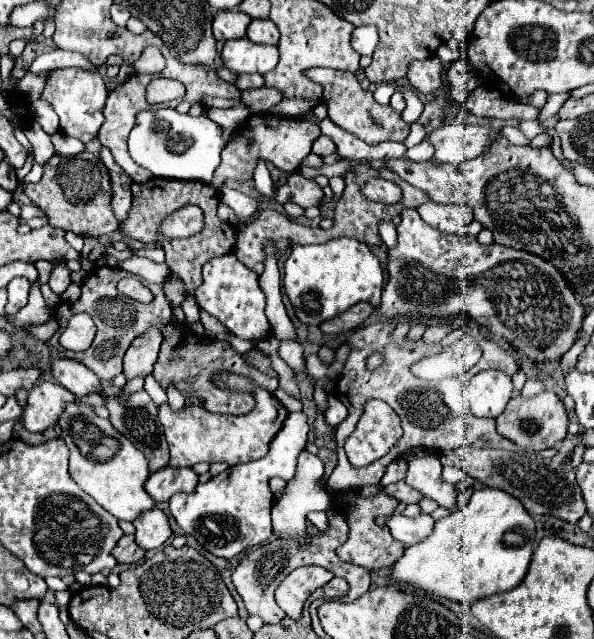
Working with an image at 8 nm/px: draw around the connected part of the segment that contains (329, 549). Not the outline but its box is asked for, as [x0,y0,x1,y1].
[233,509,371,623]

